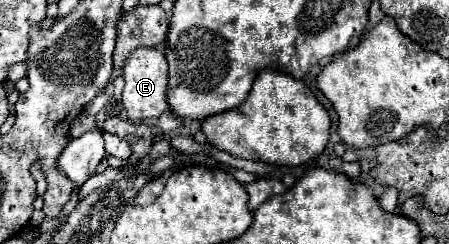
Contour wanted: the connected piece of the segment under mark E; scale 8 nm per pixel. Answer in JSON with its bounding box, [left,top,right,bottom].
[123,48,169,122]

